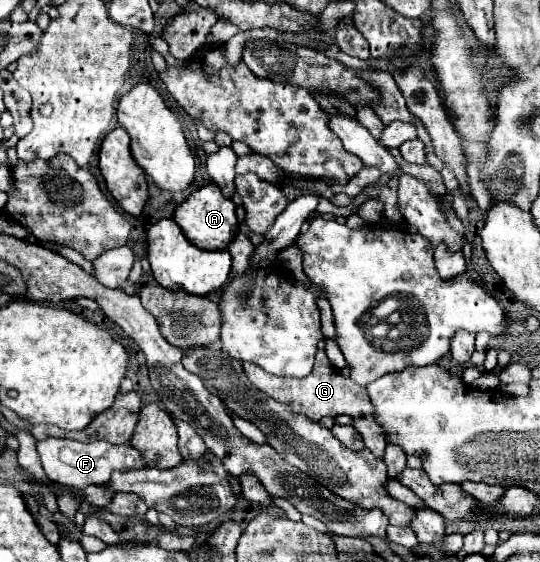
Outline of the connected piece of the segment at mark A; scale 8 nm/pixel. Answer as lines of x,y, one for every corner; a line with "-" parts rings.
209,183
197,191
193,191
187,201
183,201
177,209
175,209
175,215
173,215
175,223
183,229
185,237
201,247
201,249
209,249
209,251
215,251
215,249
227,249
227,245
235,239
237,231
239,231
239,223
237,223
237,215
235,215
235,205
233,201
225,199
219,191
219,187
215,183

